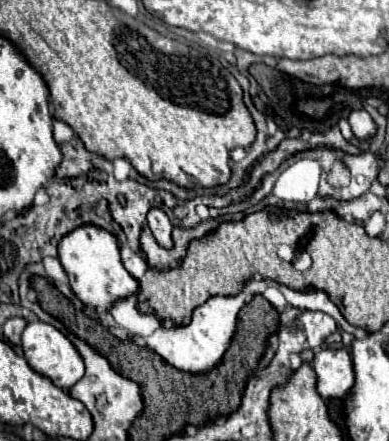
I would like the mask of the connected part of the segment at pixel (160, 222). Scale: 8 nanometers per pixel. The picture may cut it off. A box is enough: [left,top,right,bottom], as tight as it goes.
[147,209,173,249]

